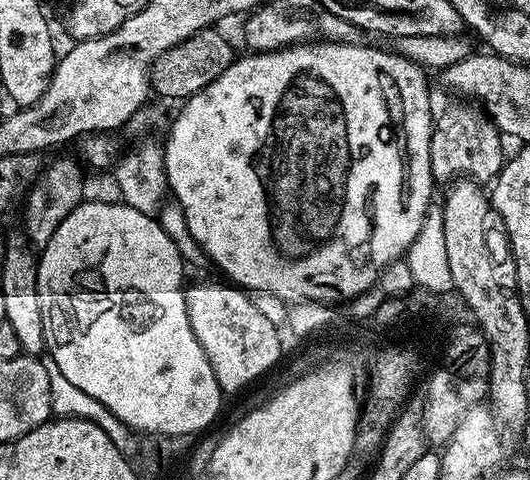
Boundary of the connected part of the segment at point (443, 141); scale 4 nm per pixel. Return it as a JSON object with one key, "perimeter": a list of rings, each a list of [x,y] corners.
{"perimeter":[[[451,103],[434,118],[430,139],[430,169],[436,181],[452,182],[455,178],[464,177],[478,183],[492,182],[505,162],[503,155],[503,137],[494,123],[486,116],[486,112],[469,103]]]}

